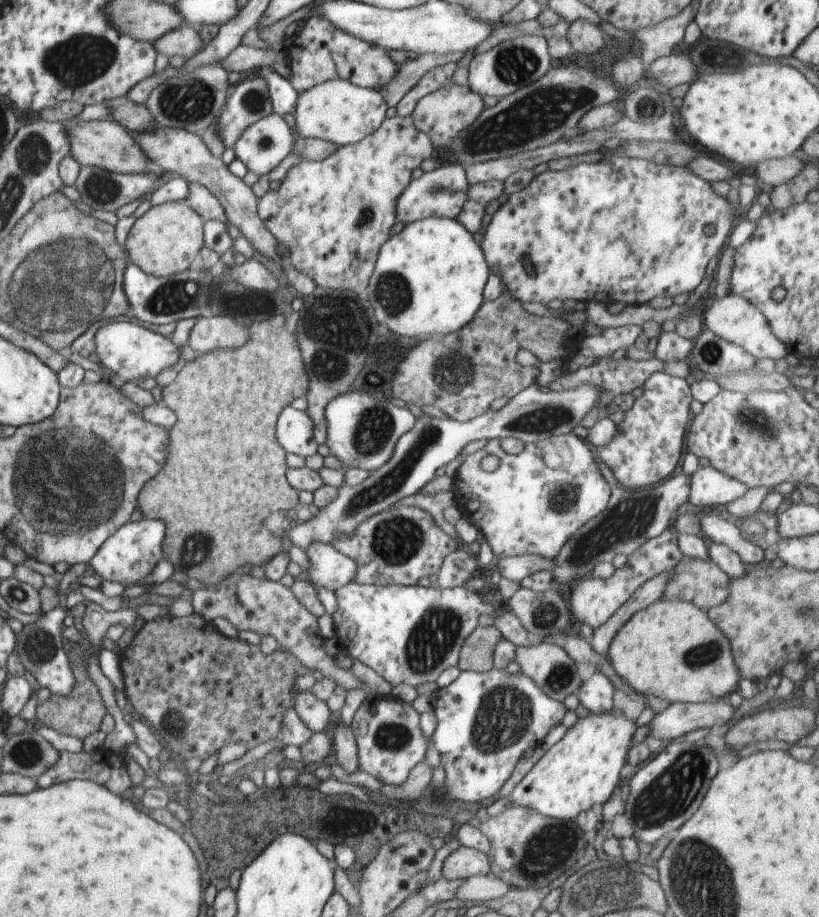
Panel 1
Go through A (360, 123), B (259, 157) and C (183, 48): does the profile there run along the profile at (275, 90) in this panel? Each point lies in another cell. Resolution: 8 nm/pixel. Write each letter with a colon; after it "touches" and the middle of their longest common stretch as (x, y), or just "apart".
A: touches (295, 103)
B: touches (278, 114)
C: apart

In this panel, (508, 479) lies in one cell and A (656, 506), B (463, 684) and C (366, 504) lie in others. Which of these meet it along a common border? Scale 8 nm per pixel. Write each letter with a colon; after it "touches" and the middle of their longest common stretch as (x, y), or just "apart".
A: touches (594, 516)
B: apart
C: touches (547, 437)

